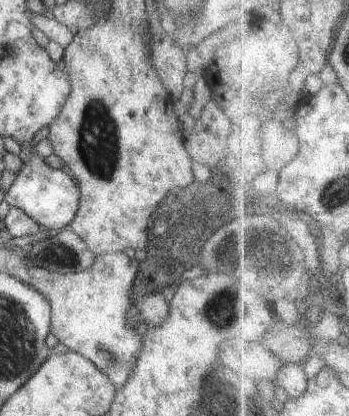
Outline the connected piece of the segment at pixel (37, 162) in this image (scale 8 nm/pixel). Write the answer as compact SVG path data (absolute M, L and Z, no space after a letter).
M32 150L30 159L23 164L22 170L16 175L13 184L8 188L4 200L11 207L22 210L39 225L47 228L47 231L59 232L69 228L70 222L76 216L81 192L74 179L62 169L53 169L41 156L35 155Z

